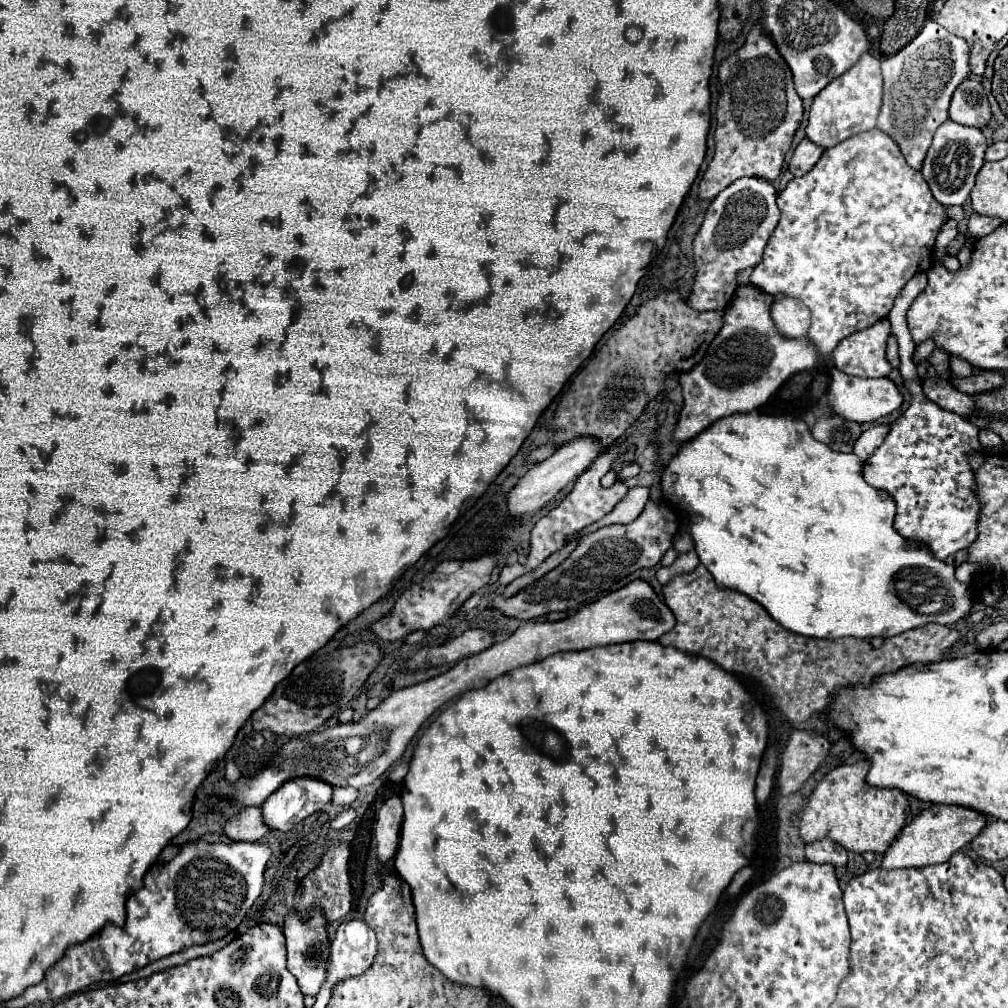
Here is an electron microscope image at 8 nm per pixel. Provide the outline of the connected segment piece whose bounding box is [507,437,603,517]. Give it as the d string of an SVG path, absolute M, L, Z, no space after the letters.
M577 437L573 441L569 441L567 445L563 445L559 451L555 451L549 459L533 465L519 481L517 485L511 489L509 497L507 497L507 509L513 517L525 515L525 513L535 513L539 511L547 501L551 501L557 491L561 491L569 481L573 481L577 475L581 475L603 451L603 447L593 439L593 437Z

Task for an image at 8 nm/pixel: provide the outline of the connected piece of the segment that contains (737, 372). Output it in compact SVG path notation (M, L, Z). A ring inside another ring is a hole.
M741 285L729 301L725 323L709 345L701 363L679 377L683 387L683 411L673 431L673 441L681 445L697 437L717 419L755 411L767 403L767 399L783 385L787 377L805 369L813 369L817 357L817 347L807 337L787 339L777 333L777 327L771 319L769 293L763 293L755 285ZM693 387L701 389L697 397L691 395Z

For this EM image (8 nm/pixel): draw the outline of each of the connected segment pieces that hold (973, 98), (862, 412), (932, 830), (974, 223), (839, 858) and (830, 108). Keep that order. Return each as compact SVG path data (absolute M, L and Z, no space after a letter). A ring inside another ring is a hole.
M967 79L957 87L957 93L953 93L949 119L967 125L983 129L991 121L991 107L987 101L987 95L983 91L983 85L975 79Z
M839 369L831 371L827 405L829 405L833 415L837 415L845 421L853 421L853 423L861 423L861 425L871 423L871 421L877 421L879 417L885 417L891 411L899 409L901 403L903 403L901 393L893 385L893 381L889 381L887 377L883 377L883 379L861 379L861 377L841 373Z
M931 805L921 815L917 815L899 835L897 841L883 853L885 869L907 869L907 867L925 867L933 863L945 863L955 851L971 843L987 825L985 815L957 805Z
M973 213L973 215L969 217L969 233L971 233L975 239L981 239L981 237L993 233L1001 223L1003 223L1003 219Z
M817 841L817 845L807 845L805 855L811 863L829 863L833 867L843 867L847 863L845 849L835 841Z
M865 53L857 65L853 65L847 73L833 79L823 91L813 97L813 105L809 111L807 123L807 139L815 145L829 149L857 133L869 131L877 123L877 113L881 107L881 93L883 93L883 77L879 59Z

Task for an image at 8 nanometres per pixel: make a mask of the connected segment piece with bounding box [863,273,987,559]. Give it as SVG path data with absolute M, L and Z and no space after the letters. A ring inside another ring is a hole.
M913 275L895 299L889 313L893 335L899 343L901 377L911 393L909 409L891 423L891 431L883 445L863 463L863 479L875 489L887 491L897 503L895 529L913 541L923 541L937 559L947 559L949 555L967 549L979 535L979 511L981 503L975 497L975 477L967 461L973 453L985 453L987 449L979 443L979 429L965 417L937 407L923 395L921 377L913 363L915 343L907 329L905 313L913 299L925 289L927 275Z

